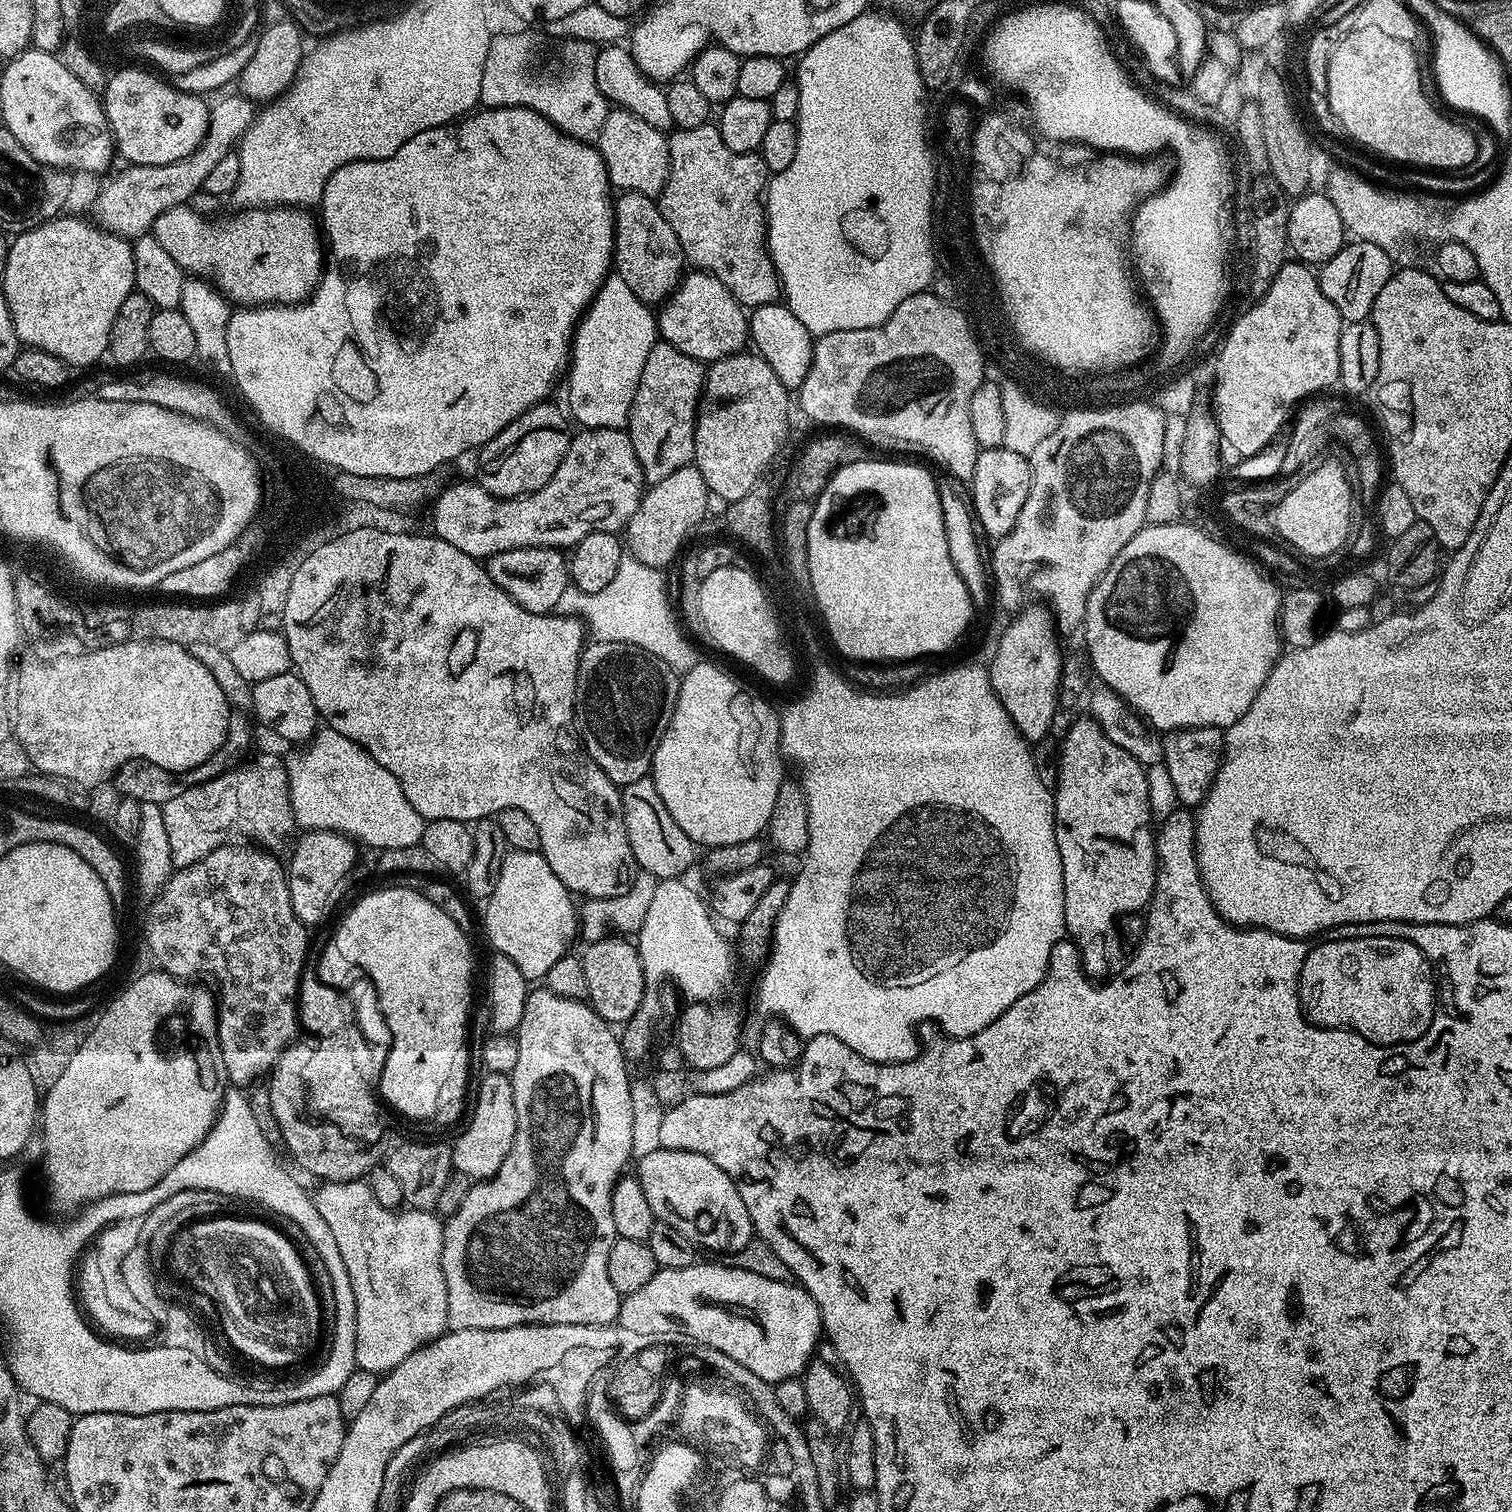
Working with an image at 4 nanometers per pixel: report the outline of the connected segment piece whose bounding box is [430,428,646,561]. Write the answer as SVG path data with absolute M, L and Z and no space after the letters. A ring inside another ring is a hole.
M589 428L573 435L566 458L562 458L562 462L558 462L558 470L554 470L554 478L550 478L542 490L531 492L528 496L491 496L478 482L448 484L443 488L444 485L435 493L430 504L431 531L438 538L450 542L450 546L462 550L462 554L470 554L474 559L483 561L489 556L515 548L571 550L591 532L619 533L634 510L638 510L646 491L646 481L627 431L619 428Z

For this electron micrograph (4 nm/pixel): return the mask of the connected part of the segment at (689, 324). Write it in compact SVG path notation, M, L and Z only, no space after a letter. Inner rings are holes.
M703 270L689 271L658 308L659 339L682 354L697 358L719 358L741 351L750 336L748 322L745 309L728 287L711 272Z

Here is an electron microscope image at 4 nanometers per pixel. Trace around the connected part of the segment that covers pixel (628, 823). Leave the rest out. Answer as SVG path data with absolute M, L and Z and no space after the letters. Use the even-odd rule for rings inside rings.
M643 776L638 778L638 782L623 785L620 801L626 838L630 838L630 850L636 859L637 869L649 872L657 881L683 877L683 872L695 862L698 848L682 830L682 826L670 818L670 810L666 810L666 802L662 802L658 786L654 786L651 778Z

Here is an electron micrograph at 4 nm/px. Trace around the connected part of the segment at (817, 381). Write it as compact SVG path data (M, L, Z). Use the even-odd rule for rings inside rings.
M925 290L918 293L917 296L911 296L903 300L894 310L892 317L876 328L838 330L819 337L812 345L810 370L798 389L801 410L810 419L817 420L820 424L832 424L828 426L836 430L847 430L849 433L859 434L864 438L869 438L868 436L889 436L892 440L901 440L904 444L913 444L916 448L925 448L928 451L929 458L937 460L949 472L949 474L947 473L949 477L955 478L954 476L957 476L958 479L964 480L964 482L971 481L981 447L976 443L974 430L970 427L970 398L974 398L974 390L978 390L978 386L985 383L984 358L986 356L979 348L973 347L973 342L968 337L968 331L965 331L964 315L964 312L955 304L941 300L939 296Z

